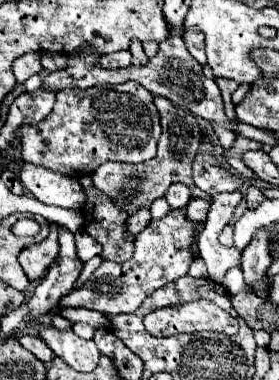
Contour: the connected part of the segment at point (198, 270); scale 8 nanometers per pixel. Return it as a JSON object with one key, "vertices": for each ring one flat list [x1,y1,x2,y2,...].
{"vertices":[[193,259,193,263,189,267,188,275,196,279,208,278,207,267,205,267,203,259]]}

